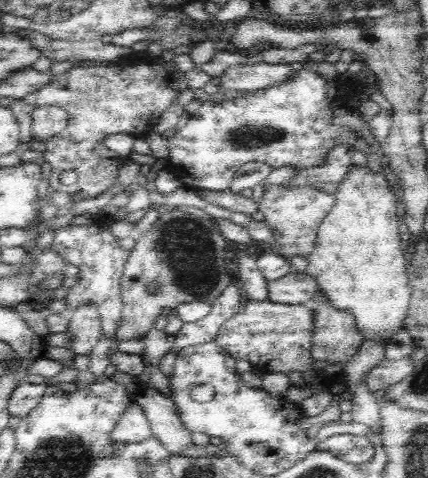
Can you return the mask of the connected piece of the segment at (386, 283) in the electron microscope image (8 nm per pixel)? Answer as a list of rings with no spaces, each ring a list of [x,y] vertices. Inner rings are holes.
[[[352,165],[333,195],[334,206],[320,223],[313,251],[306,256],[308,263],[304,270],[315,279],[319,294],[327,298],[333,308],[351,313],[364,341],[382,341],[384,347],[404,329],[405,319],[409,315],[411,293],[406,270],[408,261],[404,256],[407,248],[402,245],[398,230],[396,197],[389,190],[387,182],[381,171],[371,172],[369,166],[357,168]]]

